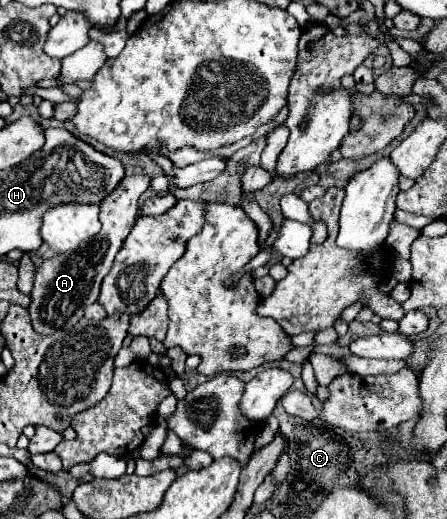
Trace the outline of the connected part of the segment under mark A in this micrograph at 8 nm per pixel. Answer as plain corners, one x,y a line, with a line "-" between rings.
149,175
125,177
119,183
119,187
111,195
107,195
101,203
99,219
103,227
99,235
85,247
79,247
79,251
75,253
61,253
43,261
43,265
35,273
35,287
31,291
31,305
29,305
31,321
37,333
49,335
57,329
71,329
83,317
83,309
97,301
101,281
109,273
115,253
119,251
123,239
131,231
139,211
137,205
139,197
149,189
149,185
151,185

